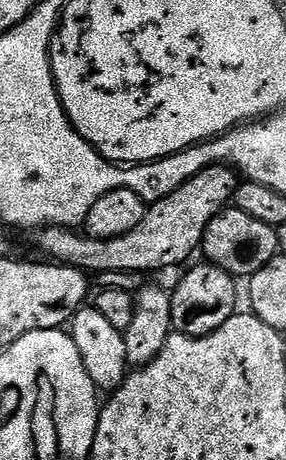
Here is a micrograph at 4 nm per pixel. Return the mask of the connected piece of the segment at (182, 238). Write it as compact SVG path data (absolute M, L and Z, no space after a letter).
M212 165L187 179L179 191L161 197L146 208L143 223L127 235L115 239L95 239L71 229L42 229L36 234L37 245L46 253L48 260L62 265L71 265L89 275L98 273L139 273L148 275L152 269L169 269L172 265L184 266L189 256L200 250L211 219L232 202L239 177L228 165Z

